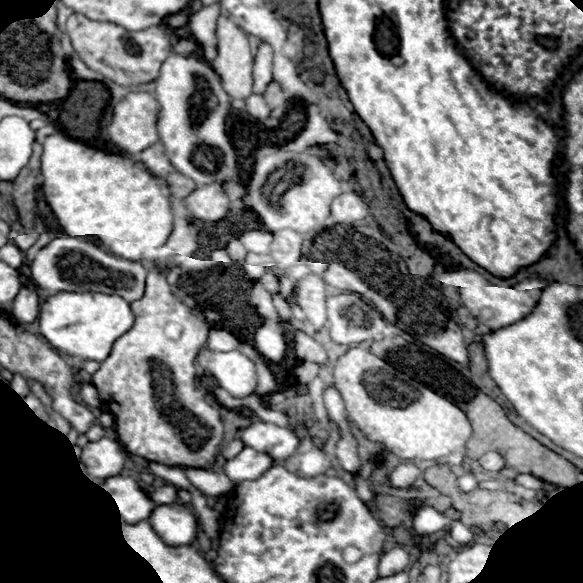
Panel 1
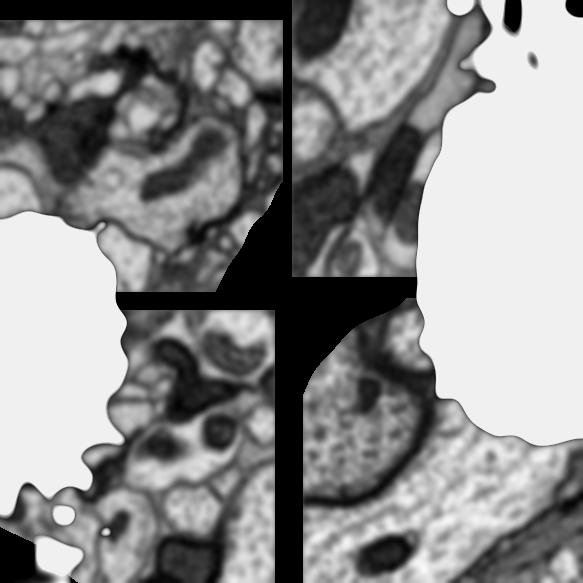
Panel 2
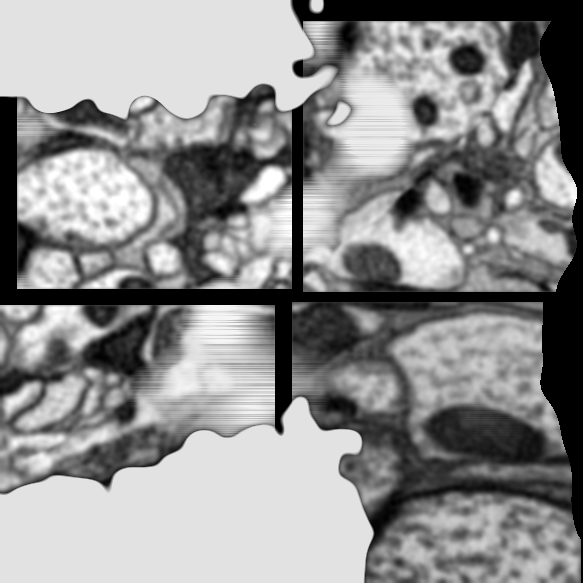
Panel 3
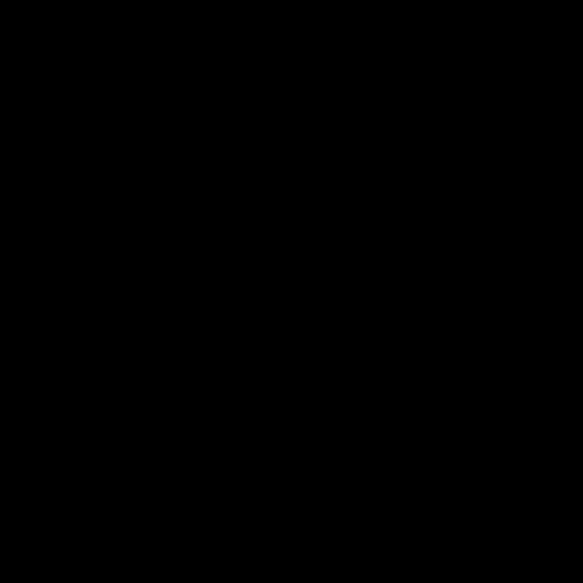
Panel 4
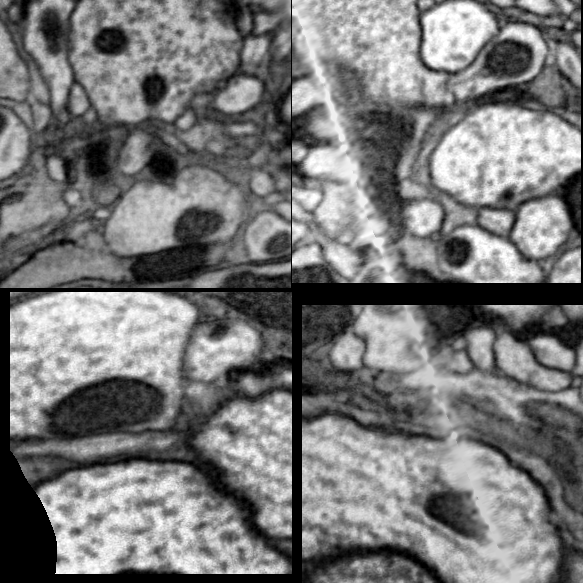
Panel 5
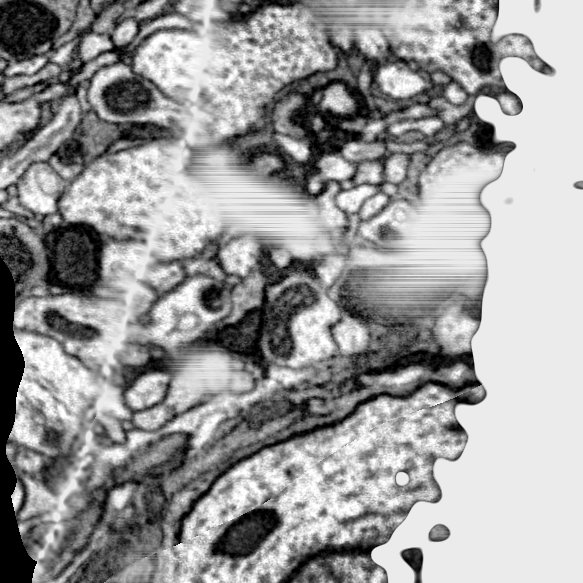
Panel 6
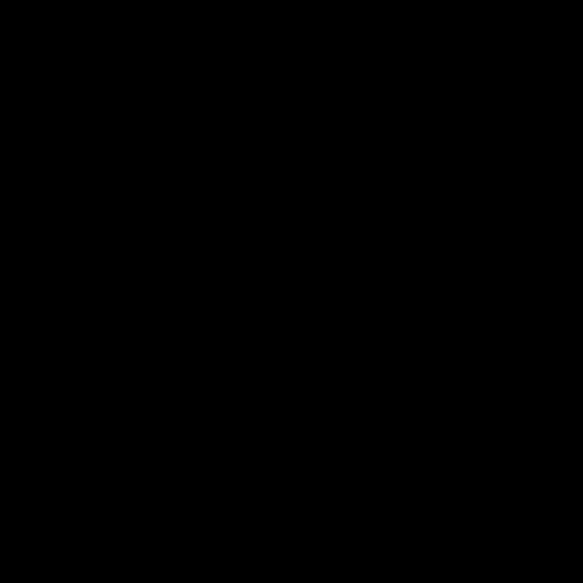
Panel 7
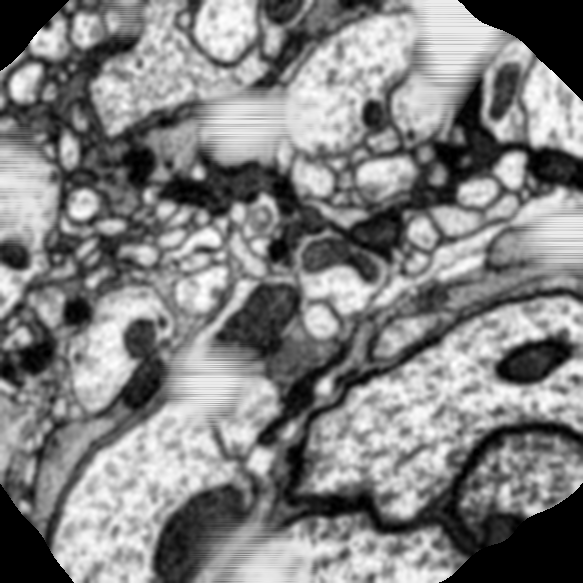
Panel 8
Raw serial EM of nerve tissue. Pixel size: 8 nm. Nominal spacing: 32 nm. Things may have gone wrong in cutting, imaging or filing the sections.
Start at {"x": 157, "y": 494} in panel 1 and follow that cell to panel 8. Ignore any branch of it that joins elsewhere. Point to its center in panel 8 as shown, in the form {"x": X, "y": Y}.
{"x": 50, "y": 92}

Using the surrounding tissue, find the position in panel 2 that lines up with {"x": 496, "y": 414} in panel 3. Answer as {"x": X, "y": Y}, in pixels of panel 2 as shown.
{"x": 346, "y": 9}

